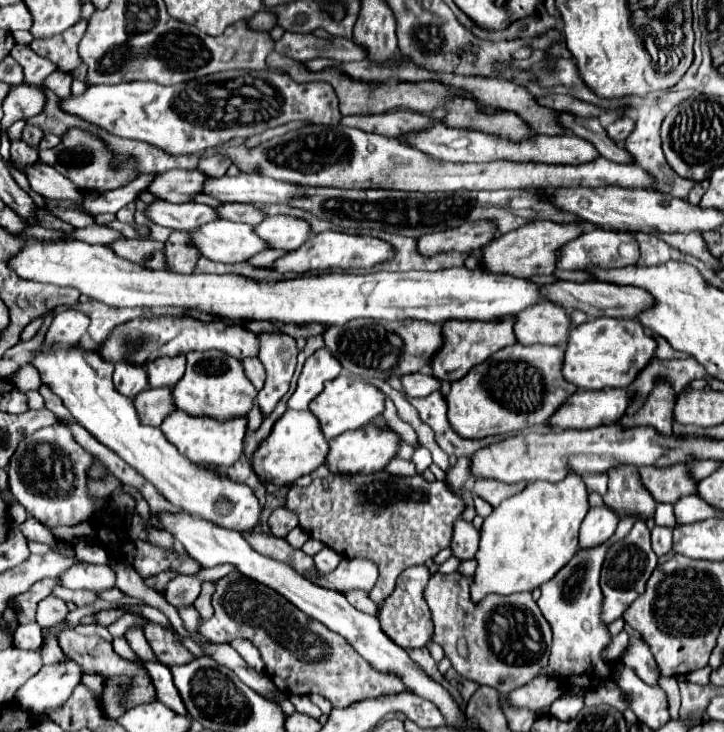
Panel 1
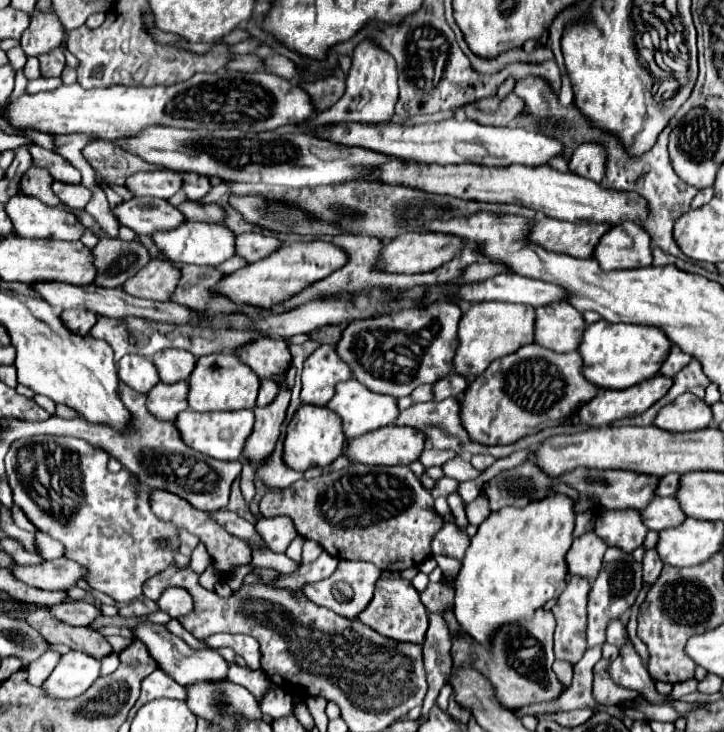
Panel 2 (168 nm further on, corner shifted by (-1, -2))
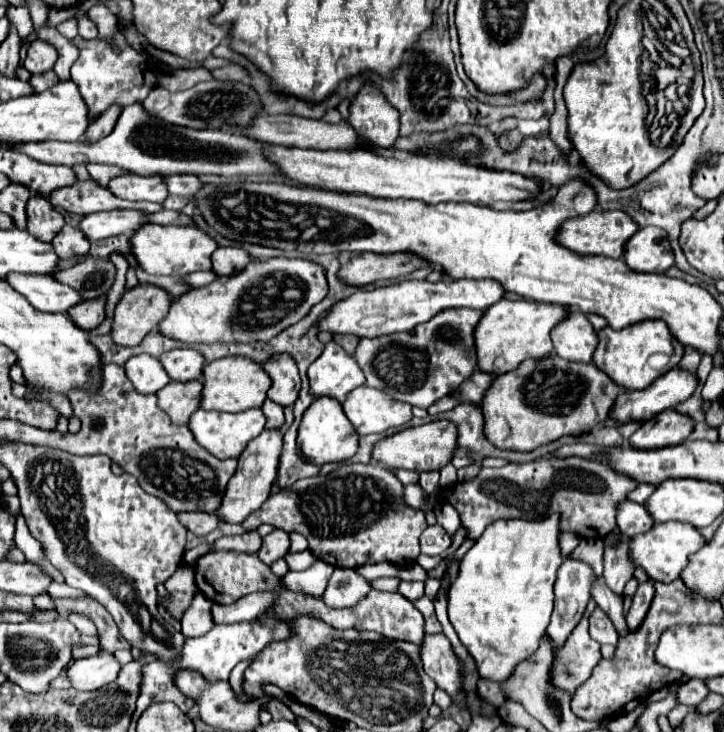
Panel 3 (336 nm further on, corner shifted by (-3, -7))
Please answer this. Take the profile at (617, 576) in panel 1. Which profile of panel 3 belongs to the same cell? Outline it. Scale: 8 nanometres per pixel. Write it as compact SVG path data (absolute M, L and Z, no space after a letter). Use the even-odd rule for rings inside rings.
M589 604L585 616L573 630L573 634L565 640L563 646L557 646L551 640L553 648L553 664L551 664L551 684L569 696L591 676L593 668L601 660L599 644L589 636L589 612L593 612L597 604Z

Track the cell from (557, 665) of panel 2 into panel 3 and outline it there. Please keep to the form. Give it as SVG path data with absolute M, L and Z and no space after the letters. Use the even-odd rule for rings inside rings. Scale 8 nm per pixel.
M565 558L555 582L555 610L547 636L559 646L567 640L573 628L583 618L583 612L591 600L589 584L593 582L593 570L577 560Z

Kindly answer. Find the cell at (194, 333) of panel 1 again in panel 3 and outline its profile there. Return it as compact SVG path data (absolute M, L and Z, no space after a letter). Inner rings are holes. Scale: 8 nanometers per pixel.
M273 356L263 366L273 380L269 390L269 400L281 406L293 406L301 388L301 378L295 360L291 356Z

